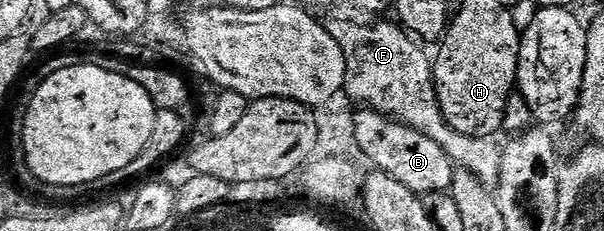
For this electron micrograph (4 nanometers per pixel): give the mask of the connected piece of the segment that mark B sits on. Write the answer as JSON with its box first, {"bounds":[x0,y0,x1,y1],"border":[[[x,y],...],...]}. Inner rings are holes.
{"bounds":[354,110,456,197],"border":[[[359,110],[354,120],[359,152],[363,156],[366,154],[371,168],[388,173],[388,177],[400,181],[400,185],[408,185],[408,189],[412,189],[420,197],[441,191],[449,192],[456,165],[448,157],[448,153],[444,153],[444,149],[436,145],[436,141],[432,141],[432,137],[424,137],[424,133],[405,127],[379,111]]]}

